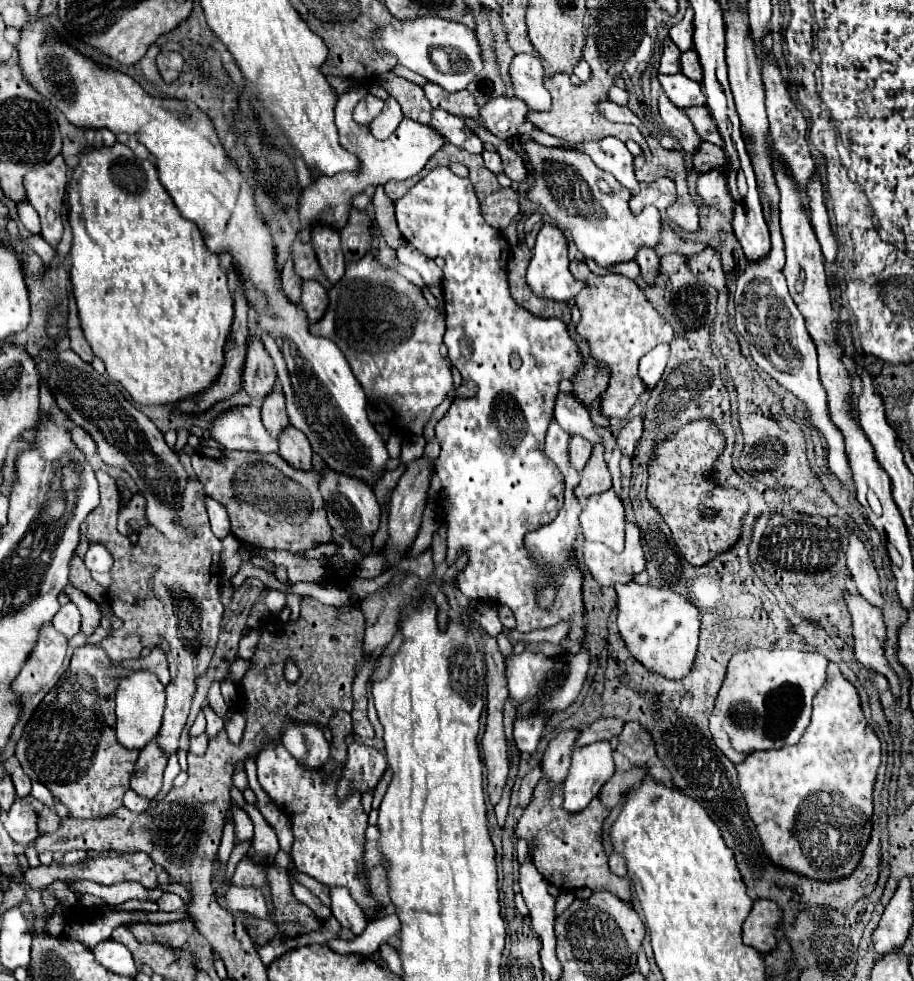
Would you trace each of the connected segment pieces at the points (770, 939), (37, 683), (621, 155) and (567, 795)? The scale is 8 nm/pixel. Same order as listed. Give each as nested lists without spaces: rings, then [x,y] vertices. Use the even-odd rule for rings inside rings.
[[[755,900],[751,914],[743,924],[743,944],[755,948],[759,954],[767,954],[775,948],[777,940],[773,932],[781,920],[781,908],[769,900]]]
[[[53,624],[41,626],[39,640],[33,648],[33,654],[29,654],[21,672],[13,680],[11,688],[15,696],[23,700],[37,694],[61,668],[65,650],[67,650],[67,638],[55,632]]]
[[[603,138],[597,142],[583,142],[577,144],[577,150],[591,156],[597,168],[611,172],[619,182],[627,184],[629,190],[637,188],[633,184],[633,182],[637,182],[635,174],[633,174],[633,158],[621,140]]]
[[[609,742],[575,748],[571,768],[563,782],[563,808],[567,812],[581,812],[597,796],[599,788],[615,770],[611,752]]]

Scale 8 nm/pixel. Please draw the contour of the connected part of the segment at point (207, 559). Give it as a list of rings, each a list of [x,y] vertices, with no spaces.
[[[95,472],[95,474],[97,474],[97,480],[99,480],[99,490],[101,490],[101,504],[85,518],[87,540],[103,544],[115,560],[115,564],[111,568],[113,584],[107,592],[107,600],[109,600],[115,616],[123,620],[123,626],[113,630],[97,646],[101,650],[105,650],[105,654],[109,656],[111,662],[123,662],[123,660],[129,660],[129,658],[139,658],[143,646],[161,646],[161,648],[165,648],[167,660],[169,660],[169,670],[171,670],[171,684],[165,688],[167,708],[165,708],[165,716],[163,716],[163,726],[161,726],[161,732],[159,732],[161,734],[159,744],[165,750],[165,754],[173,754],[177,750],[179,734],[181,734],[181,730],[185,726],[185,720],[189,716],[191,694],[195,690],[195,676],[205,672],[205,668],[209,666],[209,660],[211,660],[211,654],[215,650],[217,636],[219,636],[219,622],[221,622],[221,616],[223,616],[223,606],[221,606],[219,588],[217,588],[217,580],[221,584],[221,566],[219,566],[221,540],[215,538],[215,534],[209,528],[209,518],[207,518],[207,508],[205,508],[205,498],[207,498],[205,486],[201,484],[201,480],[189,478],[187,488],[185,488],[185,502],[183,502],[179,518],[195,530],[195,538],[189,540],[189,542],[171,542],[159,530],[145,528],[141,532],[141,546],[131,544],[131,540],[127,536],[121,536],[115,528],[115,506],[117,506],[117,498],[119,498],[117,488],[115,488],[115,480],[107,472]]]

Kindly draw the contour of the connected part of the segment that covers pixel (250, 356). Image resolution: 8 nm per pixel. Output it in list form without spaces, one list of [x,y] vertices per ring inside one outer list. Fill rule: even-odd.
[[[255,336],[255,340],[249,340],[247,344],[247,360],[245,360],[245,374],[251,378],[253,390],[251,396],[259,402],[263,402],[269,392],[275,388],[275,364],[267,350],[263,348],[261,340]]]

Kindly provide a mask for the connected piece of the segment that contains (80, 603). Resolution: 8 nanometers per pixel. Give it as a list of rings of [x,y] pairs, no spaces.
[[[65,586],[63,592],[79,608],[79,612],[81,612],[81,630],[89,636],[101,622],[101,612],[99,612],[97,602],[89,600],[89,596],[85,596],[81,590],[77,590],[73,586]]]

